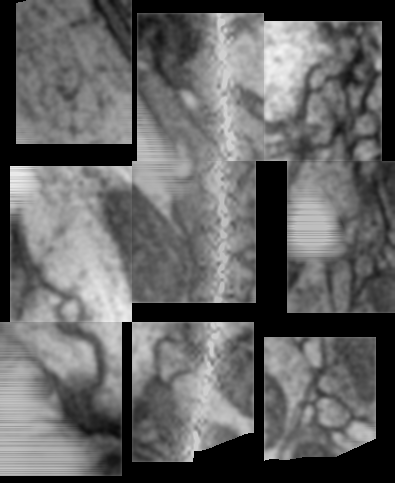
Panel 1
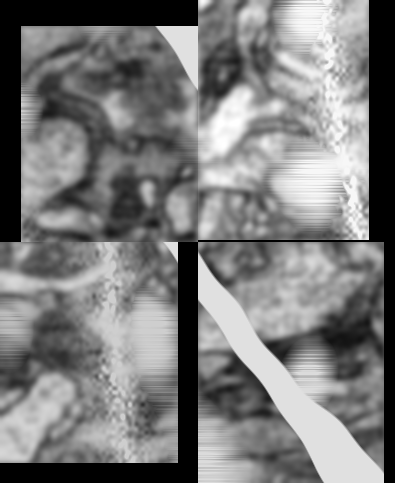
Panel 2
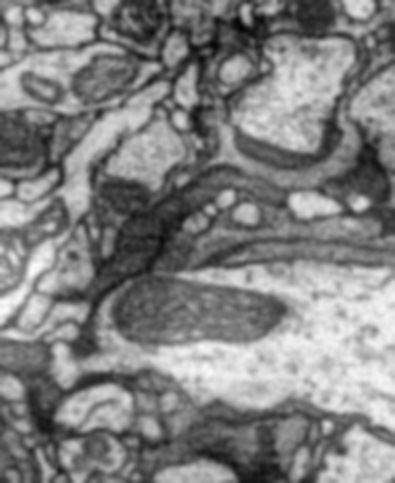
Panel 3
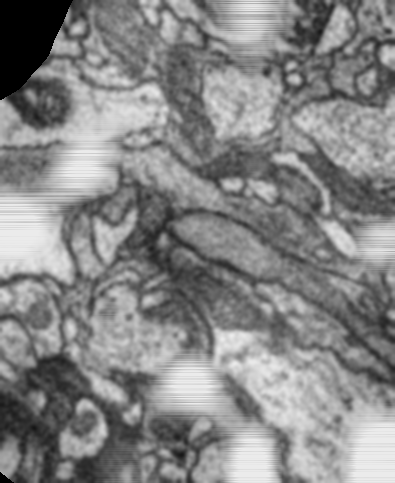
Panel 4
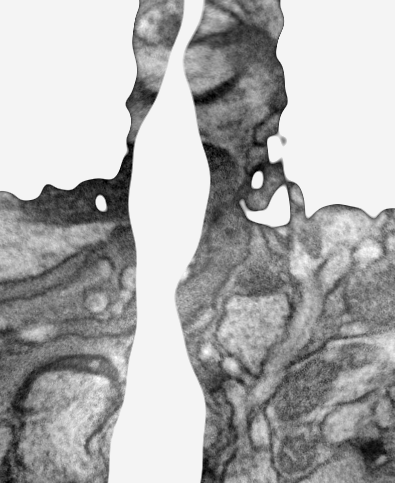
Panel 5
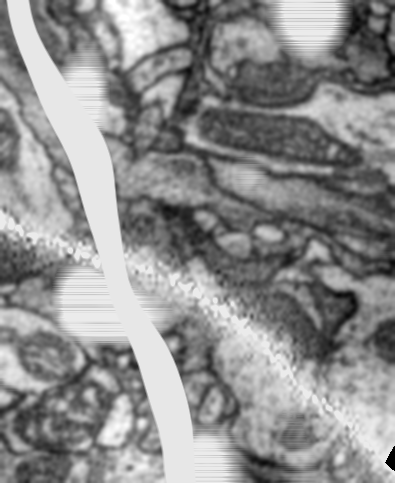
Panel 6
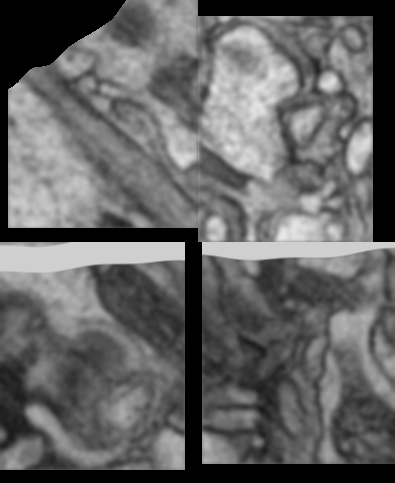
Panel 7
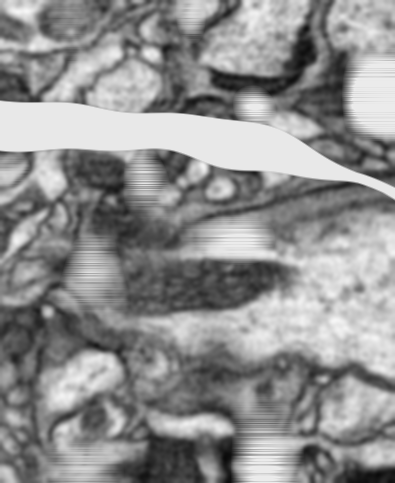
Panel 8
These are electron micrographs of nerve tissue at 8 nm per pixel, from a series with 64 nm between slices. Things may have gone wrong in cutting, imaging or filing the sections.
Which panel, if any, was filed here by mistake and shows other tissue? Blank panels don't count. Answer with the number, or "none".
none

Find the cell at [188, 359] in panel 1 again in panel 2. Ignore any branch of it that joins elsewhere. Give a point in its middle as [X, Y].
[278, 82]

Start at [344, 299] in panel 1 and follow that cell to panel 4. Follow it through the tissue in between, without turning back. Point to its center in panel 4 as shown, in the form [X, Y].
[109, 74]

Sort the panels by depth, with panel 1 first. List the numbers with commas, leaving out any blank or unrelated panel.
1, 5, 3, 8, 7, 6, 4, 2

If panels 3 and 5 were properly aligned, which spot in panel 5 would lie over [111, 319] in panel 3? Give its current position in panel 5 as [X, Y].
[228, 158]

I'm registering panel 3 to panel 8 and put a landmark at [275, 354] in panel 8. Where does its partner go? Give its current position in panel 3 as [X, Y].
[284, 395]

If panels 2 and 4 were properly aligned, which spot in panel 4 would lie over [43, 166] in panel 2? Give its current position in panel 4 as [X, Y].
[137, 341]

